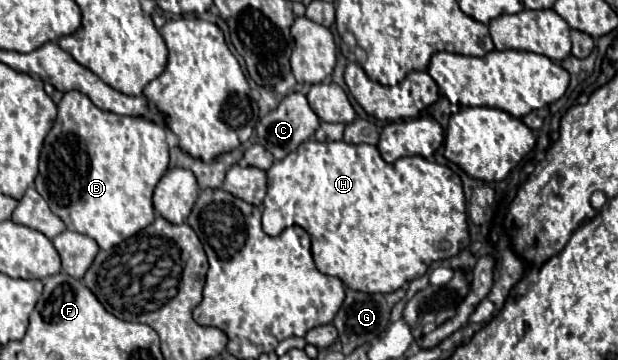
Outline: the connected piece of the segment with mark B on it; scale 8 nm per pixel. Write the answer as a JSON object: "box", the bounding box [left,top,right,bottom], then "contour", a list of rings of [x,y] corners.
{"box":[35,91,169,249],"contour":[[[67,91],[57,105],[57,121],[45,137],[41,149],[35,189],[69,231],[89,235],[99,243],[101,249],[111,249],[153,223],[155,209],[151,197],[155,185],[167,171],[167,163],[169,149],[165,141],[165,127],[145,117],[129,117],[103,111],[95,107],[91,99],[81,91]]]}

